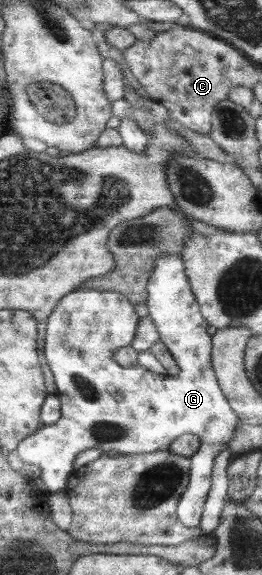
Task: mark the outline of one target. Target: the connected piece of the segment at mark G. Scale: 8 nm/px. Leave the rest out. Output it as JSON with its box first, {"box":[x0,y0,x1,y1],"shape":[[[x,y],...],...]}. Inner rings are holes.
{"box":[16,253,239,528],"shape":[[[162,253],[154,262],[154,270],[152,270],[148,284],[148,298],[145,304],[149,308],[149,317],[155,322],[156,330],[161,336],[161,341],[167,346],[167,349],[171,352],[171,355],[176,359],[178,366],[180,367],[180,372],[177,375],[169,376],[161,375],[151,370],[146,370],[141,364],[132,365],[132,367],[122,367],[120,364],[116,363],[112,359],[112,354],[116,349],[122,348],[122,346],[130,346],[131,342],[134,340],[137,326],[139,323],[138,313],[134,310],[134,305],[123,295],[118,292],[104,291],[104,290],[92,290],[78,288],[71,293],[65,294],[64,297],[58,301],[55,309],[50,313],[47,320],[47,329],[45,334],[44,342],[44,354],[45,360],[53,372],[53,377],[56,385],[56,395],[57,399],[61,402],[61,417],[50,426],[43,425],[36,432],[29,434],[26,438],[23,438],[16,449],[16,454],[21,458],[25,465],[36,465],[40,468],[40,478],[44,481],[44,485],[49,490],[49,493],[56,493],[58,490],[66,490],[66,484],[68,483],[68,478],[70,477],[72,470],[72,462],[78,458],[80,452],[84,450],[90,450],[90,448],[98,448],[98,450],[104,450],[105,453],[111,454],[148,454],[160,450],[169,450],[169,444],[176,439],[181,434],[196,434],[200,439],[199,449],[191,456],[192,466],[190,466],[190,480],[188,488],[184,489],[184,494],[182,494],[181,500],[177,505],[177,517],[178,520],[187,528],[198,528],[201,517],[205,508],[206,498],[211,486],[211,475],[212,468],[214,465],[215,458],[219,456],[223,448],[229,446],[229,440],[234,434],[235,428],[239,423],[239,418],[237,414],[230,408],[229,402],[226,400],[220,385],[218,384],[212,363],[211,363],[211,335],[206,331],[208,326],[206,319],[202,316],[199,309],[198,301],[192,292],[190,283],[188,282],[188,277],[186,276],[184,269],[184,262],[181,257],[175,255],[174,253]]]}

